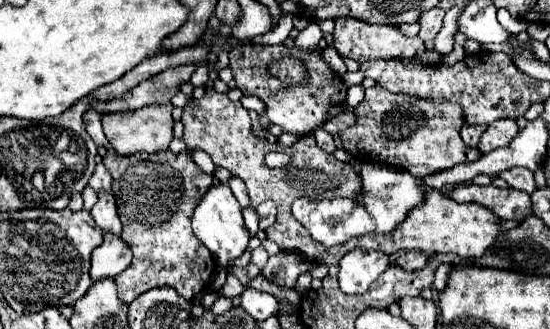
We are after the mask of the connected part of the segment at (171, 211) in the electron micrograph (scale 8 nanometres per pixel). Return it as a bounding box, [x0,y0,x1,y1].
[105,149,217,303]

